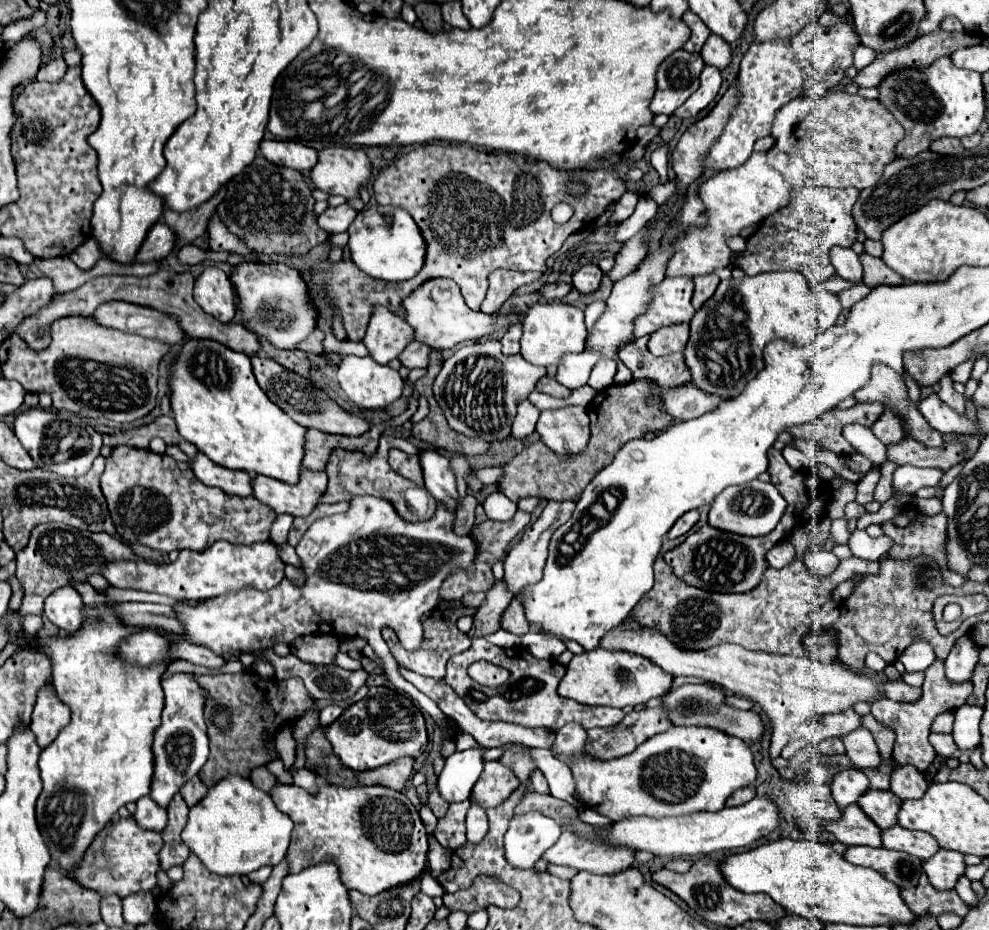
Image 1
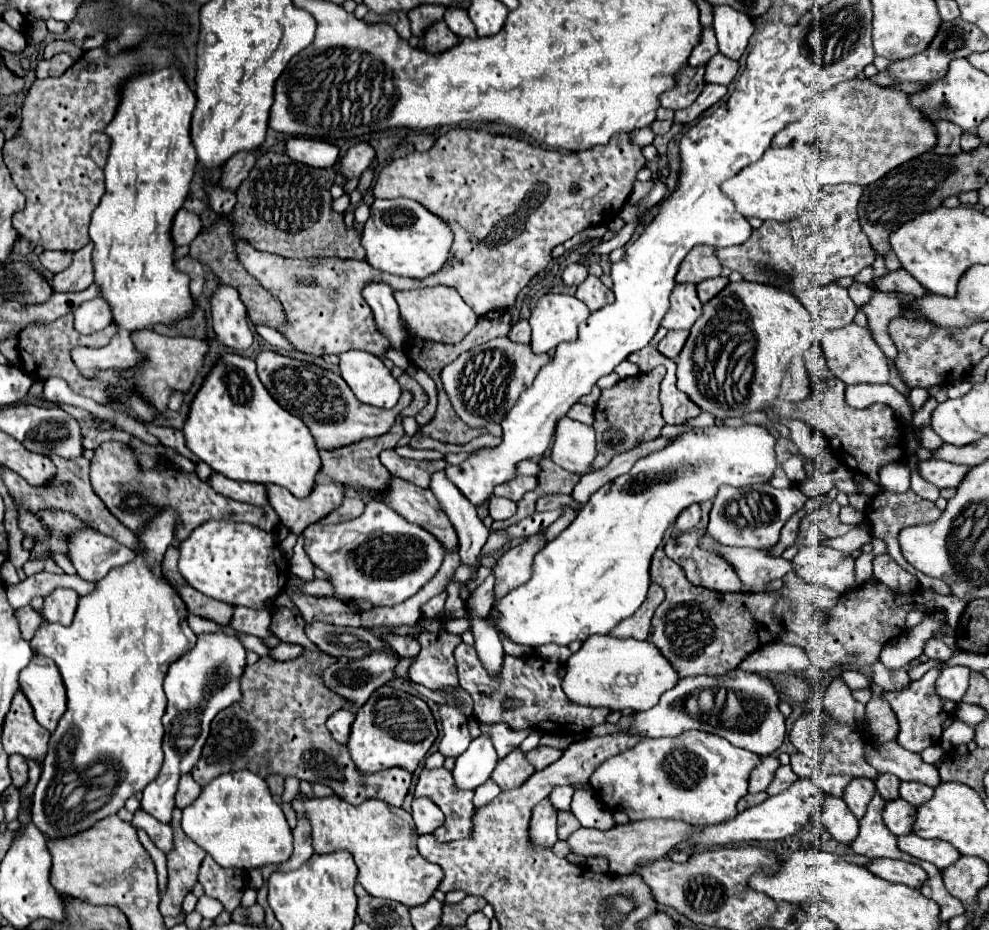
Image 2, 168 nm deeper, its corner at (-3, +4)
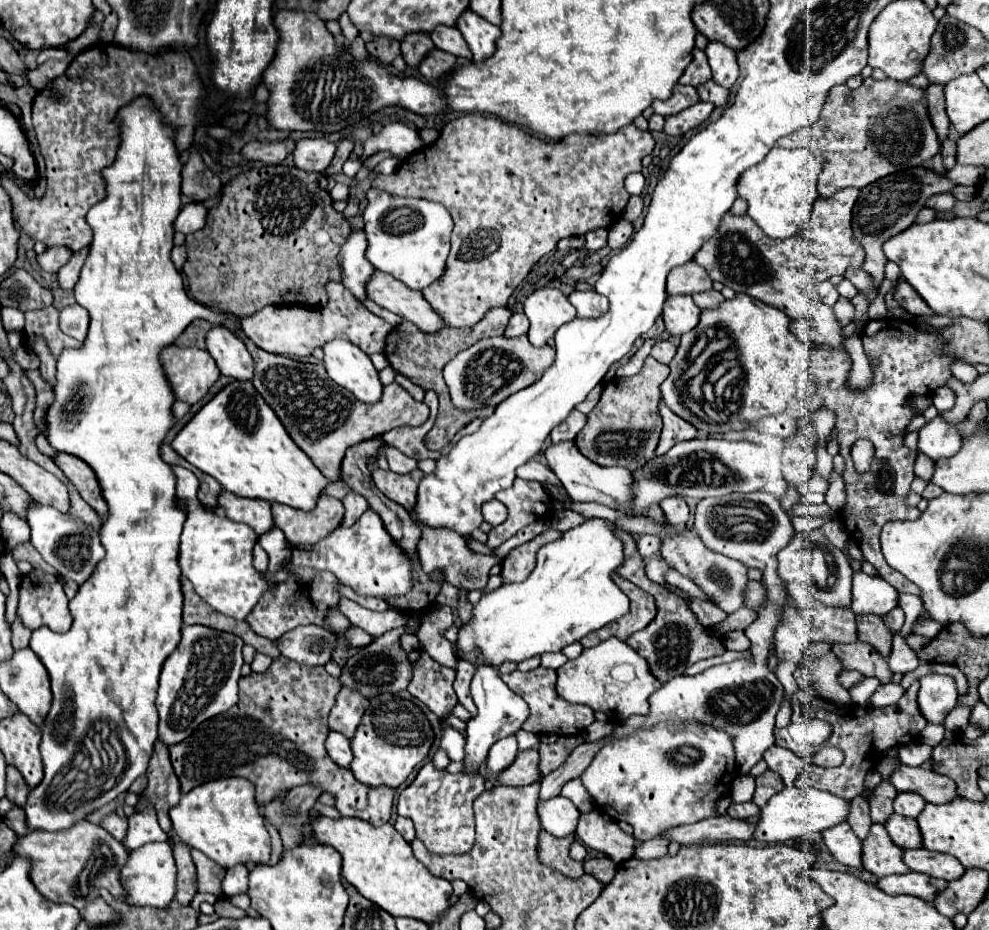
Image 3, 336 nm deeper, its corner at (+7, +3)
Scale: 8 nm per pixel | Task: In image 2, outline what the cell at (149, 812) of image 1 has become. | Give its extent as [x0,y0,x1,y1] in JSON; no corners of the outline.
[131,808,173,854]

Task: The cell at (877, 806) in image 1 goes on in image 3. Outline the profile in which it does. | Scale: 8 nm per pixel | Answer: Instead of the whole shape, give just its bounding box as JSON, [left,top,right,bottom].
[885,813,921,849]

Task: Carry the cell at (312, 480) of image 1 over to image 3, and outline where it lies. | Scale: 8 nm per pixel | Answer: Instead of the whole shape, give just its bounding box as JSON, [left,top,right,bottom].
[271,493,343,545]

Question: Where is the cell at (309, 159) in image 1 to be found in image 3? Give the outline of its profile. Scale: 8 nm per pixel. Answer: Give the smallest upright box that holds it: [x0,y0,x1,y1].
[293,139,335,171]

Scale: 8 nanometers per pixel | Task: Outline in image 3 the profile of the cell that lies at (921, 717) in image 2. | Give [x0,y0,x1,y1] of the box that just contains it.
[795,681,927,799]

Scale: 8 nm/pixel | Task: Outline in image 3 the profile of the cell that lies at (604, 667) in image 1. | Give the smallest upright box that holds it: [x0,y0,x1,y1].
[557,637,661,719]

